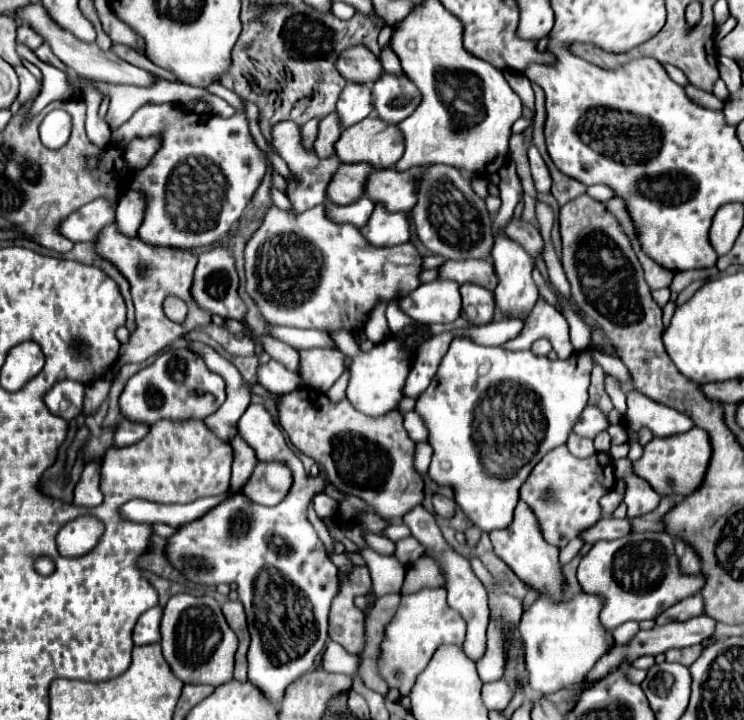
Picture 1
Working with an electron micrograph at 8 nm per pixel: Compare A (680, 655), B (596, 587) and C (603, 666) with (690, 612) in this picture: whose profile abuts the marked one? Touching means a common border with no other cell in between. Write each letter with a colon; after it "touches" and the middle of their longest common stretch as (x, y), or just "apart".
A: apart
B: touches (677, 602)
C: touches (680, 621)

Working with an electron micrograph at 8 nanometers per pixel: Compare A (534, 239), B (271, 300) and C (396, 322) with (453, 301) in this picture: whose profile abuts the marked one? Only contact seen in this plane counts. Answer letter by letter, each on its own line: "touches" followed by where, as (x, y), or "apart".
A: apart
B: touches (410, 292)
C: touches (404, 312)

